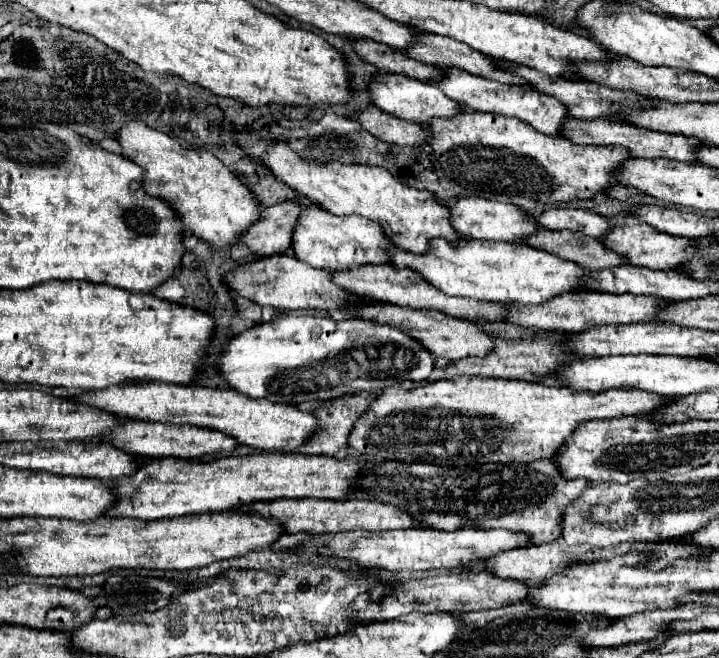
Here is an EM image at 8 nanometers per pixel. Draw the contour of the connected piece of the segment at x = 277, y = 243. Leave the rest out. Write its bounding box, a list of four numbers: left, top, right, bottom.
[240,202,298,256]

